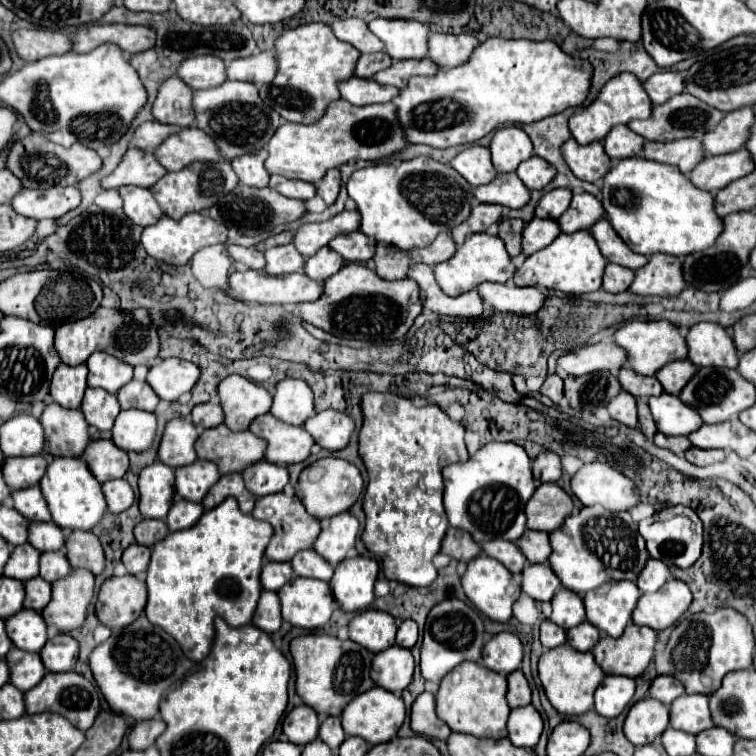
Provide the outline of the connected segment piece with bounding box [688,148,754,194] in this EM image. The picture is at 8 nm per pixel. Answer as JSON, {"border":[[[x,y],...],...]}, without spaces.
{"border":[[[740,148],[730,154],[722,156],[706,156],[690,174],[690,182],[696,188],[708,190],[716,194],[716,190],[722,190],[730,182],[748,176],[754,172],[754,162],[746,148]]]}

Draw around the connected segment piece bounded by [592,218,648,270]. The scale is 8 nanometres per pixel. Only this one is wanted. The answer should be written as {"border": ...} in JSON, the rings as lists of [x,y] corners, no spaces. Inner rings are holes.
{"border":[[[606,218],[598,220],[592,226],[592,236],[596,238],[604,258],[612,264],[620,264],[630,270],[638,270],[640,266],[644,266],[644,262],[648,262],[648,256],[636,254],[624,244],[624,240],[616,234],[616,230],[612,228],[612,224]]]}

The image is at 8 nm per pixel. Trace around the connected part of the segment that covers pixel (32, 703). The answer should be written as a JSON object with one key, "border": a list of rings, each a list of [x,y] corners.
{"border":[[[48,672],[38,686],[34,686],[32,690],[24,692],[24,702],[26,702],[26,712],[28,714],[40,714],[40,712],[58,712],[60,716],[68,718],[78,730],[86,732],[98,712],[100,712],[100,692],[98,686],[90,680],[86,680],[82,674],[78,672]]]}

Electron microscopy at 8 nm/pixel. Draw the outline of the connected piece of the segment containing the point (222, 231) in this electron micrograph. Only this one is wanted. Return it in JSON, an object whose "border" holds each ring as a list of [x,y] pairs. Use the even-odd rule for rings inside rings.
{"border":[[[186,214],[180,222],[174,222],[172,218],[162,218],[158,224],[144,228],[142,232],[142,244],[146,252],[160,262],[174,264],[174,266],[184,266],[190,262],[190,258],[206,246],[212,244],[224,244],[228,238],[228,228],[216,220],[212,220],[208,214]]]}

